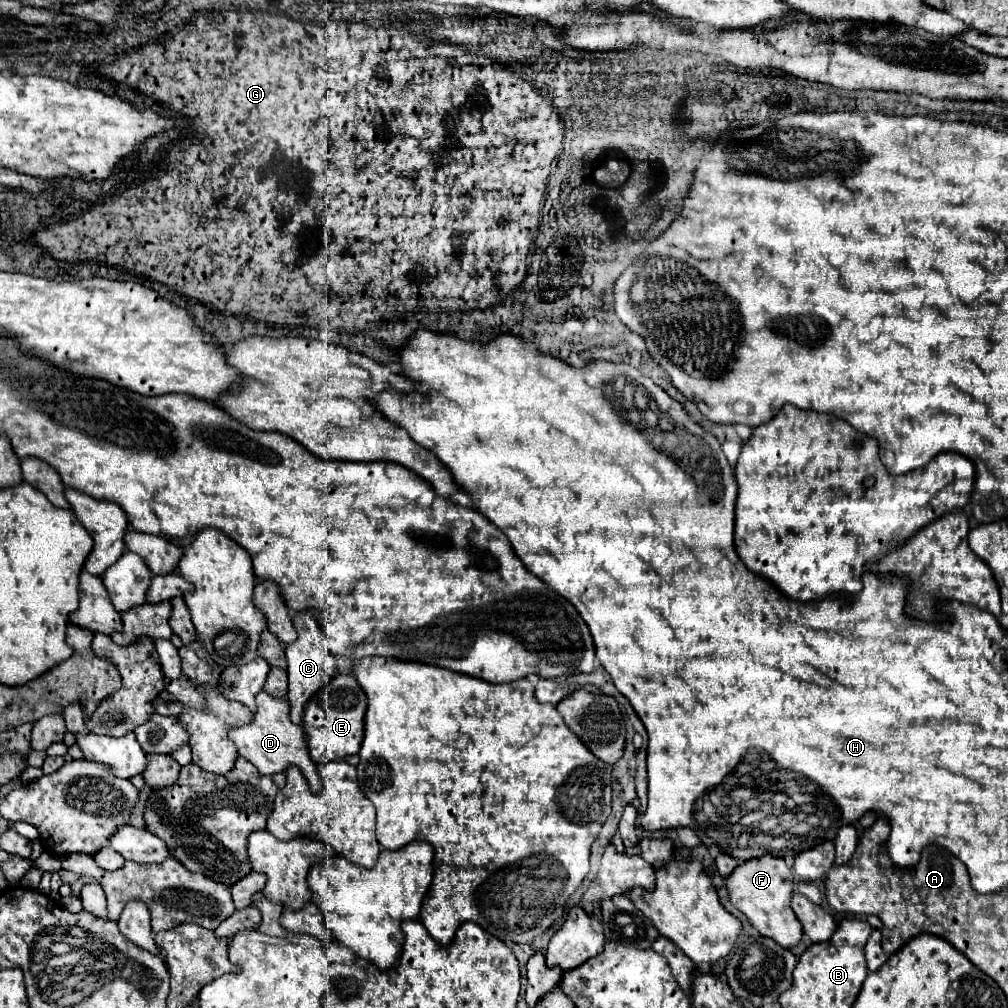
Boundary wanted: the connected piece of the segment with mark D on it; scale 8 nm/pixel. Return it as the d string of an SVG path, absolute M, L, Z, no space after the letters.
M260 692L256 696L256 704L258 704L258 712L254 714L254 722L248 726L234 728L230 732L230 738L234 740L240 756L244 756L248 762L252 762L260 774L278 774L278 772L288 770L290 766L296 766L308 780L310 790L320 792L322 778L320 778L318 766L308 756L308 746L306 746L302 726L296 726L290 720L288 702L284 698L274 698L266 692Z

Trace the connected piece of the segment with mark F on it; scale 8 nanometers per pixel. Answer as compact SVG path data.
M770 854L742 862L740 866L736 866L736 872L732 872L730 878L726 880L730 902L742 914L748 916L752 926L762 936L776 940L776 944L780 944L782 948L792 948L802 940L802 924L798 922L796 914L790 908L792 886L794 886L792 868L788 868L782 858L774 858Z

